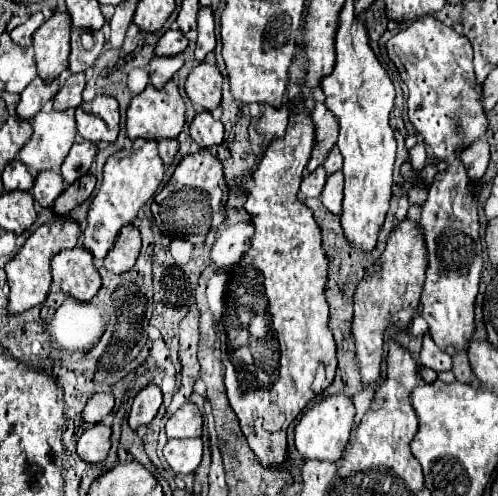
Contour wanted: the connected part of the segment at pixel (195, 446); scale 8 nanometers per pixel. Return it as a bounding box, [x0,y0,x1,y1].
[163,438,203,474]

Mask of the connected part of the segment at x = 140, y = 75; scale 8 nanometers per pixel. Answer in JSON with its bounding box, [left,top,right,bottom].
[127,68,149,94]

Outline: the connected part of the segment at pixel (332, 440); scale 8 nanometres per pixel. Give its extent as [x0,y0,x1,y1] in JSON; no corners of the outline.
[295,394,355,462]

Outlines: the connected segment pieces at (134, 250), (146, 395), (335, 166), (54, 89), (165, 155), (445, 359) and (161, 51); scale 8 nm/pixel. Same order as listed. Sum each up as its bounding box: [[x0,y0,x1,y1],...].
[[103,226,141,274],[129,384,161,432],[323,146,343,174],[17,76,59,120],[159,140,179,168],[419,332,451,372],[155,30,187,56]]

